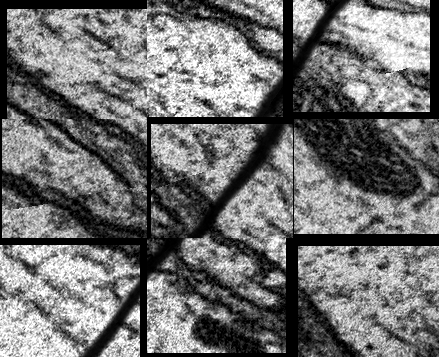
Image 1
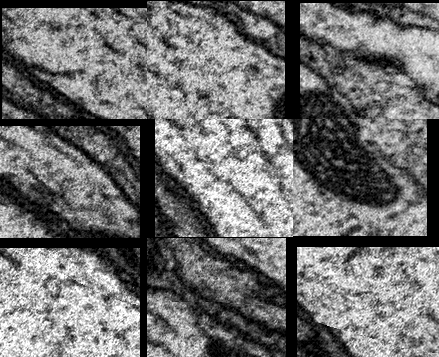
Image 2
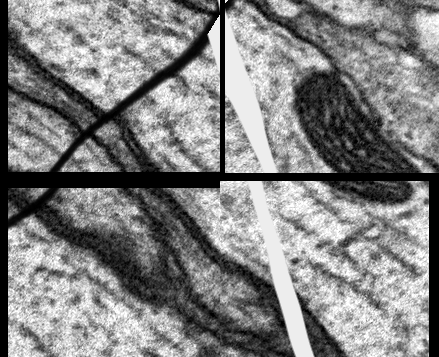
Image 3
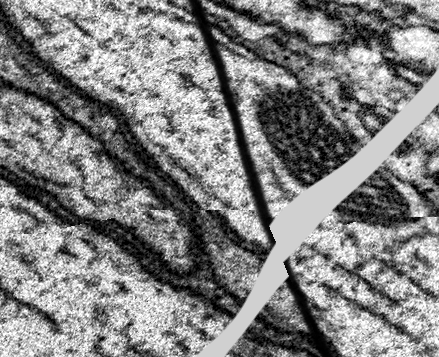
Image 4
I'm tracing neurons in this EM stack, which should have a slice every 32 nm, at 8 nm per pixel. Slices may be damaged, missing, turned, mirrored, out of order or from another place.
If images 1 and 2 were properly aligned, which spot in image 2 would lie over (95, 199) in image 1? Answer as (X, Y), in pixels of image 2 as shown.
(64, 200)

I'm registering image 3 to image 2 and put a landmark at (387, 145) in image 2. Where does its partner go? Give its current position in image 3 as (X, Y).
(407, 135)

